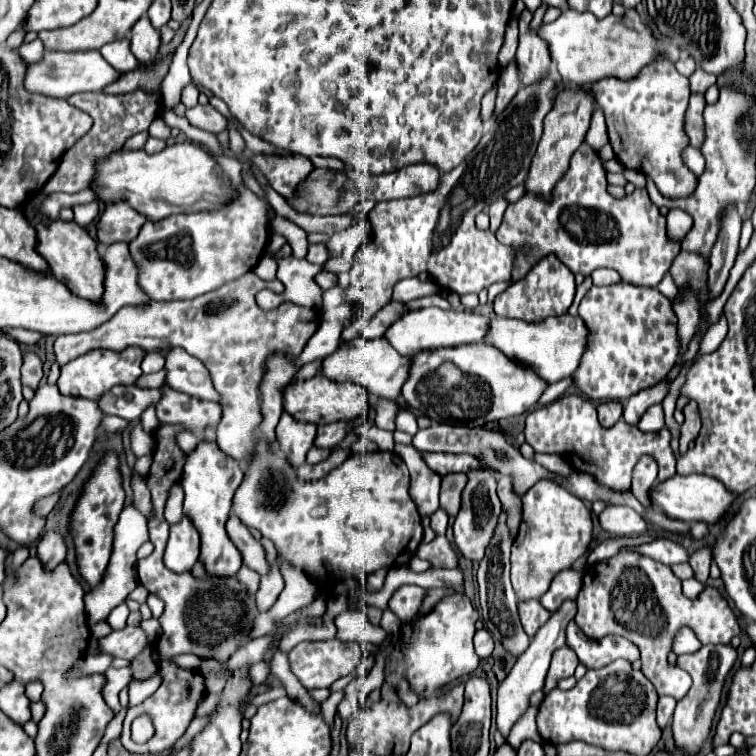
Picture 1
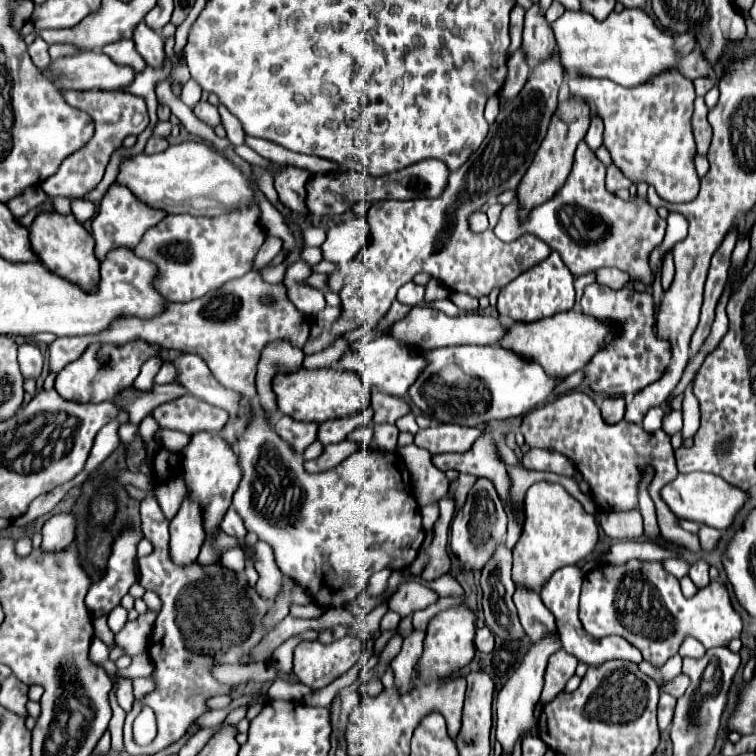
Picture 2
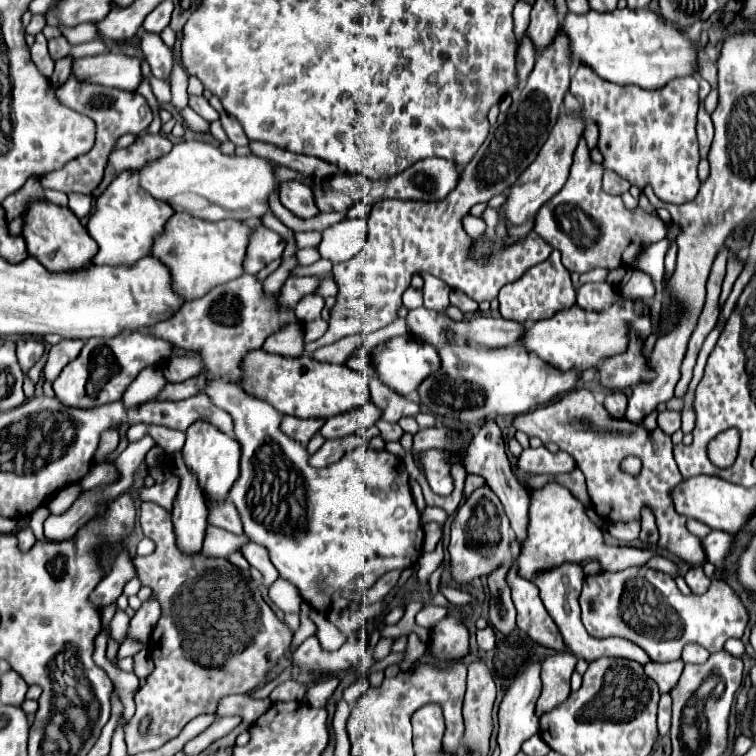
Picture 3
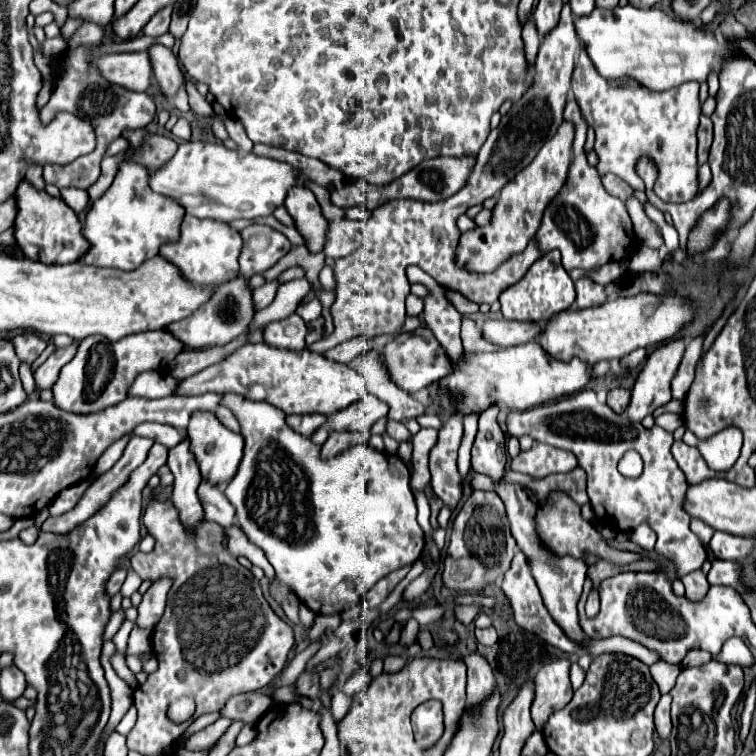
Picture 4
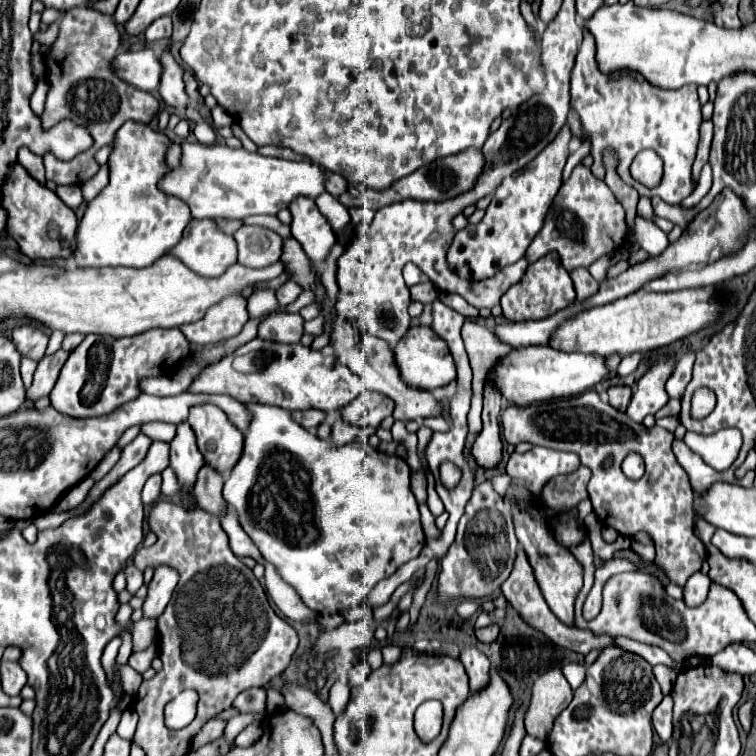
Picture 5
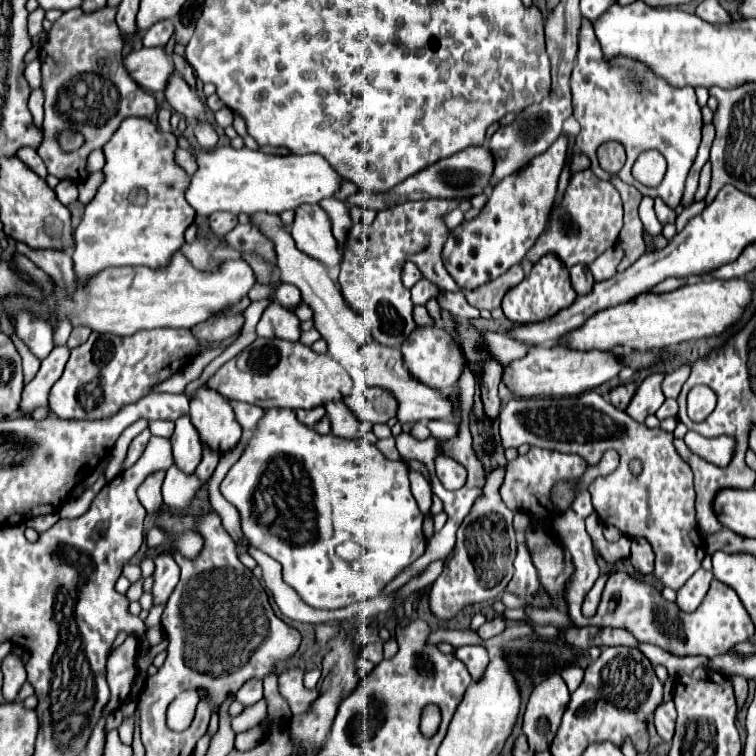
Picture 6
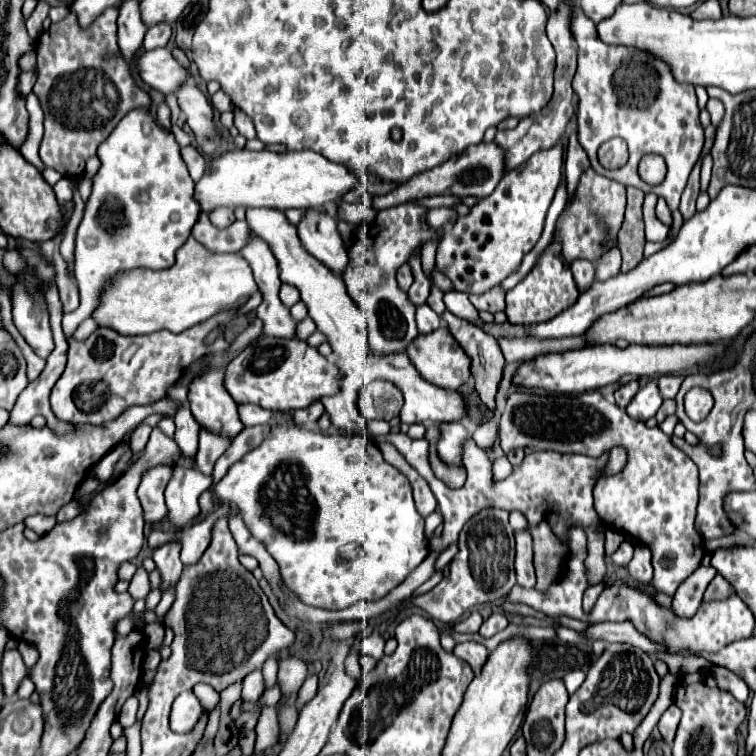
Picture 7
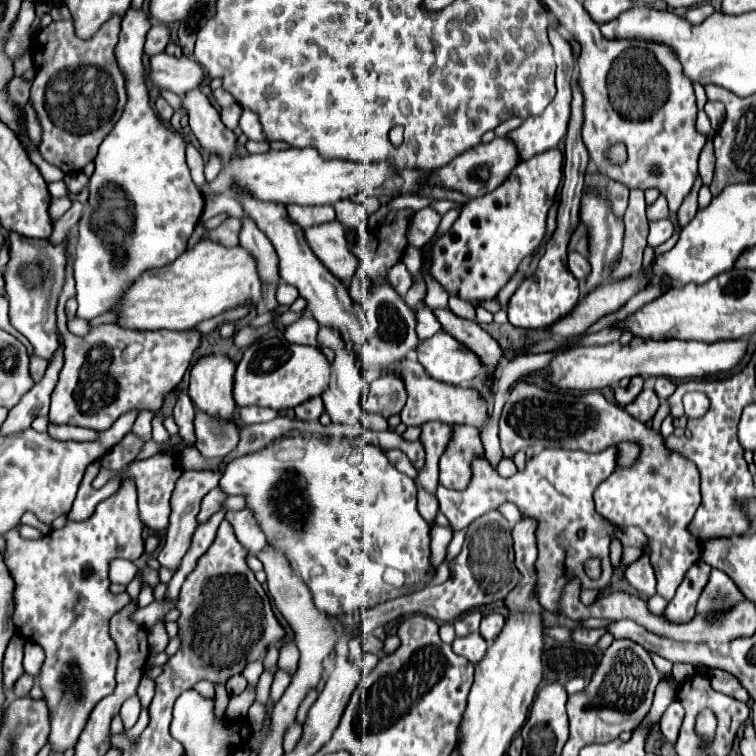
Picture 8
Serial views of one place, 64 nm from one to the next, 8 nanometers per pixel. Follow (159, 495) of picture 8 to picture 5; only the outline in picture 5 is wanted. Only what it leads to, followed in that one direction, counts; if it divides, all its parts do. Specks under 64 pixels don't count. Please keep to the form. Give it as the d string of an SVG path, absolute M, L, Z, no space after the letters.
M154 474L148 478L144 490L142 490L142 500L144 504L154 504L158 494L160 494L160 484L162 484L162 476L160 474Z

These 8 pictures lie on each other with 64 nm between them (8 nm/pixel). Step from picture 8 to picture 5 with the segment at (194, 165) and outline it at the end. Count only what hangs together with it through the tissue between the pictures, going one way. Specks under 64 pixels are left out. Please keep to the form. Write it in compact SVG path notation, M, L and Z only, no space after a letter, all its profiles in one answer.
M172 142L164 154L164 162L168 168L174 168L178 166L178 160L180 160L180 144L178 142Z

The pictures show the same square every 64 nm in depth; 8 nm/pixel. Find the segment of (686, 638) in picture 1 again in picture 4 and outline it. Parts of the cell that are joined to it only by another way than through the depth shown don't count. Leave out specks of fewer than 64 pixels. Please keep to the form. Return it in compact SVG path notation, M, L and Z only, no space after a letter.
M690 650L690 652L684 656L682 666L702 666L702 664L706 664L706 662L710 662L710 660L712 660L712 656L710 656L708 652L704 652L704 650Z

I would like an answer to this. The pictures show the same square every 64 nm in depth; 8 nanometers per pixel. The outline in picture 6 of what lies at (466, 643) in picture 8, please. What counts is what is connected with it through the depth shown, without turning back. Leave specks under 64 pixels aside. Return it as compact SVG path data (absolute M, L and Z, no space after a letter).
M460 646L456 650L456 658L460 658L472 676L472 680L480 680L488 666L488 652L484 646Z

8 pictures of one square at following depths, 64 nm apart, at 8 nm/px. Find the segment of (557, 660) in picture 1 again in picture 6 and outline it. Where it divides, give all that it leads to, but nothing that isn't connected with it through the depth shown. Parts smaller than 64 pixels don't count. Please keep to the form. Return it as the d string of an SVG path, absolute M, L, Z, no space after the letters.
M560 674L548 676L532 690L524 712L524 734L536 752L550 750L568 702L570 692Z

